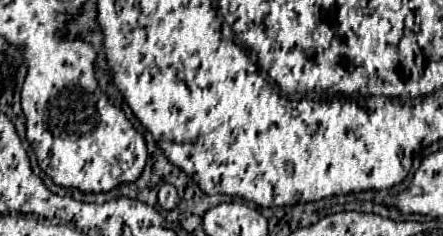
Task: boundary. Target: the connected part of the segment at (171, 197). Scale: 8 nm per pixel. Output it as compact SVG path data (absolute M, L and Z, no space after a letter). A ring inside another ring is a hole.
M171 184L161 186L161 190L159 190L159 202L161 202L162 208L173 210L178 206L179 200L175 186L171 186Z

